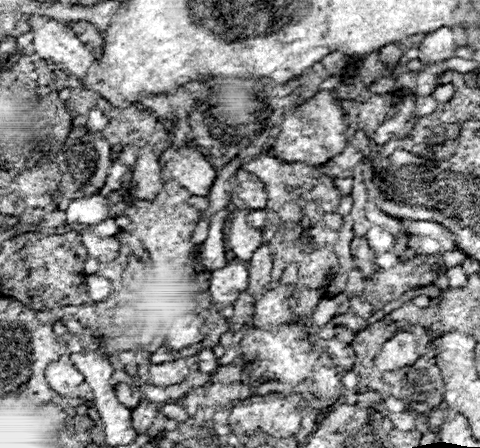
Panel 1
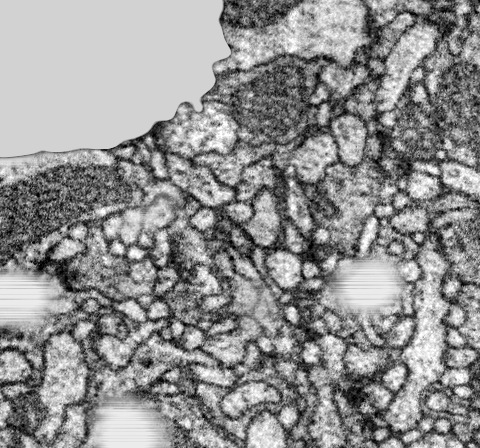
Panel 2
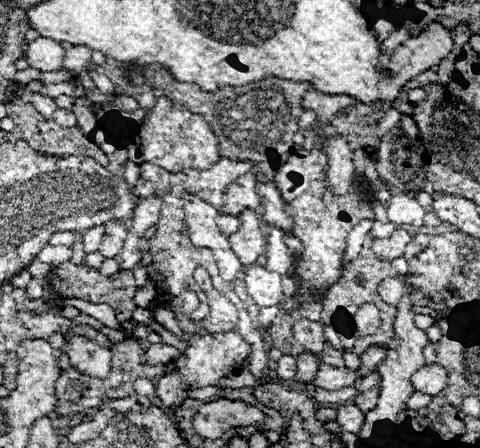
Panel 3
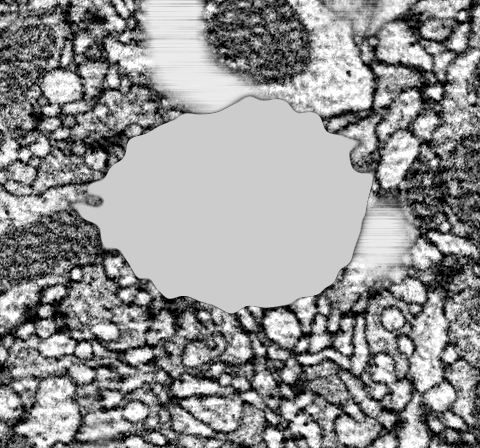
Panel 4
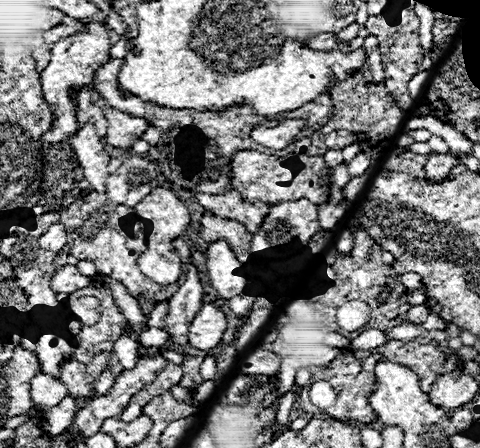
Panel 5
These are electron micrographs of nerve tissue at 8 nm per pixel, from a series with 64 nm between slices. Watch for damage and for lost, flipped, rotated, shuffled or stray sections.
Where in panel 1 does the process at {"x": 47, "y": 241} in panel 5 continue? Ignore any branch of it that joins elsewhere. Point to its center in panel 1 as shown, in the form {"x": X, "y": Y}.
{"x": 95, "y": 210}

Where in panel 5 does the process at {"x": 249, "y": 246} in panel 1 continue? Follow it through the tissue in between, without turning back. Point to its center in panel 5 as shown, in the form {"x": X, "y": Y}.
{"x": 226, "y": 276}

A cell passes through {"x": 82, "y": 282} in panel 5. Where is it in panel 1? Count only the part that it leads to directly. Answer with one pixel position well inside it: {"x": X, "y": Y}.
{"x": 104, "y": 249}

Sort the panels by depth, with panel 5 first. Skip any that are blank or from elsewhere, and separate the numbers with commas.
5, 4, 2, 3, 1

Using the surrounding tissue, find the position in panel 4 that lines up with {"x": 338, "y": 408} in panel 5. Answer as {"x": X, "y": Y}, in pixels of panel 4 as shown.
{"x": 120, "y": 421}

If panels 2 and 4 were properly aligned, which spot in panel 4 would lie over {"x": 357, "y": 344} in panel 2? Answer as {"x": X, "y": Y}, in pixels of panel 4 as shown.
{"x": 346, "y": 412}

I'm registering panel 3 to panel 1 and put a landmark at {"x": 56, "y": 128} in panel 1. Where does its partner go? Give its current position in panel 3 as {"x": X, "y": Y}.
{"x": 432, "y": 129}

